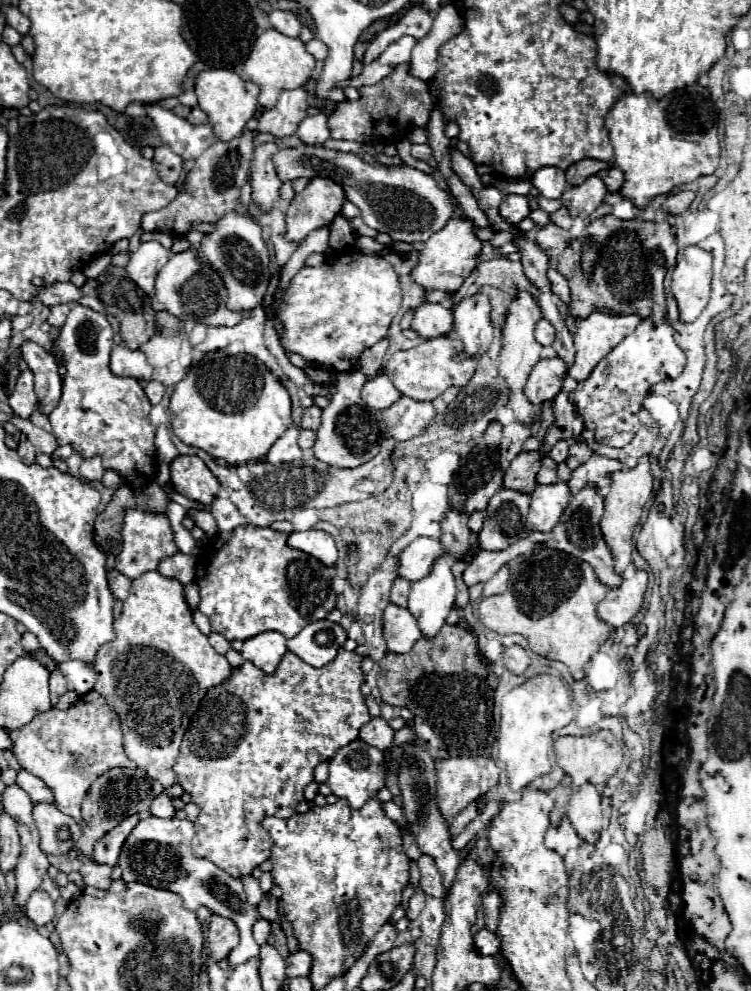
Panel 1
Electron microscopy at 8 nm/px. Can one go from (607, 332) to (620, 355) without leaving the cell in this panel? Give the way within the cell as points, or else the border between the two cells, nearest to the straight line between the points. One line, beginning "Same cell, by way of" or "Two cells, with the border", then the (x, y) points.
Two cells, with the border (578, 383), (584, 382), (589, 378), (595, 366), (615, 346), (618, 346), (629, 334), (632, 334), (642, 320)

